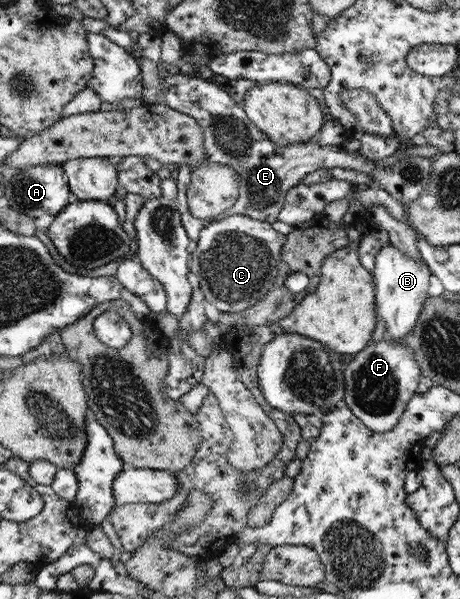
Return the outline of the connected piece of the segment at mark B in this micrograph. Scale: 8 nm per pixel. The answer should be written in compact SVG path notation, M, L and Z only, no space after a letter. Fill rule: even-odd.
M391 241L377 252L375 260L373 274L377 282L377 317L385 322L385 339L395 344L404 344L406 334L413 330L428 301L432 270L423 261L416 261L398 249Z

